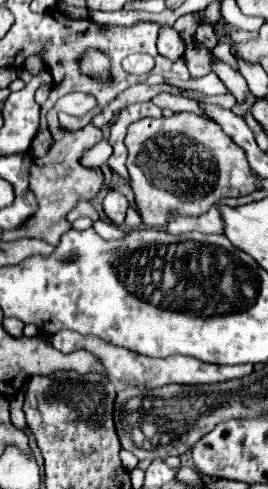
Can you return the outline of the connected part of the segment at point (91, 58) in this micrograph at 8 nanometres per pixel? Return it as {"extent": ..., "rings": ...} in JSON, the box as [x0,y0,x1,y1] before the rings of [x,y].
{"extent":[82,50,108,80],"rings":[[[90,50],[82,62],[82,68],[84,68],[84,72],[102,80],[102,78],[106,78],[106,72],[108,72],[108,58],[98,50]]]}

